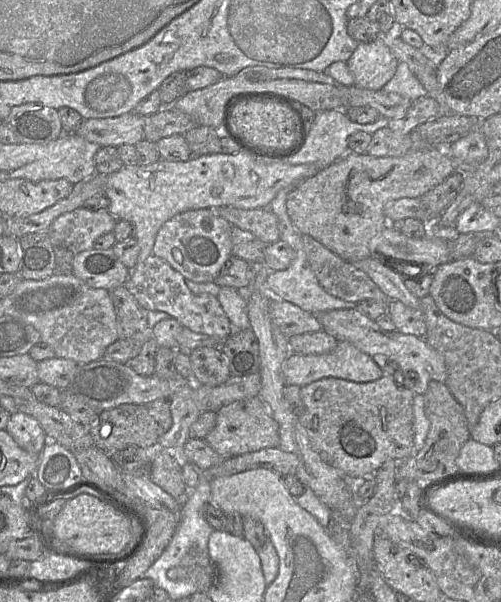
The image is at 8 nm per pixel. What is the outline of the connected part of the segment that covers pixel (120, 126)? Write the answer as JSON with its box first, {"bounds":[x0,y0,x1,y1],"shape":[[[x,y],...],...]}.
{"bounds":[75,111,144,147],"shape":[[[132,111],[117,117],[85,119],[75,133],[101,147],[135,145],[144,139],[144,117]]]}

